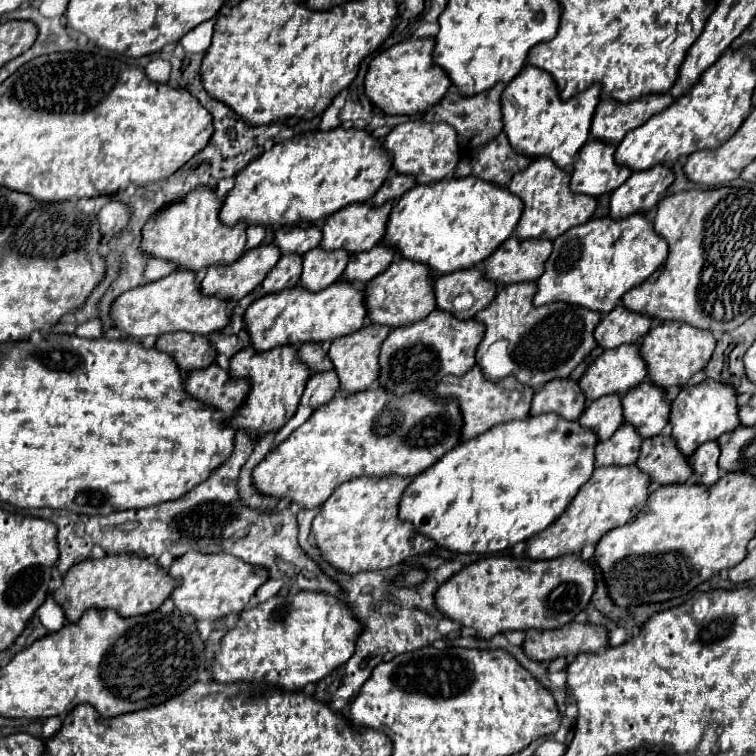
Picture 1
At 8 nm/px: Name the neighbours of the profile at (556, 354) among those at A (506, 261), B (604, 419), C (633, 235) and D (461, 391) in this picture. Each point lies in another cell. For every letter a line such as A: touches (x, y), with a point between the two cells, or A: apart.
A: touches (516, 282)
B: apart
C: touches (562, 302)
D: touches (530, 386)

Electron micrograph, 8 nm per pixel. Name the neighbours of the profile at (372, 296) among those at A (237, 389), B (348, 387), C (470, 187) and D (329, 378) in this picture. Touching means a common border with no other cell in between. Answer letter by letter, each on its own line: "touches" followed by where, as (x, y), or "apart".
A: apart
B: touches (380, 324)
C: touches (417, 262)
D: apart

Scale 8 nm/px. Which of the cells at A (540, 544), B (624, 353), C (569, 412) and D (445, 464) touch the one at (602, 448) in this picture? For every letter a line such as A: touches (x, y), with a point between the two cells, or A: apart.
A: touches (615, 465)
B: apart
C: apart
D: touches (594, 455)

